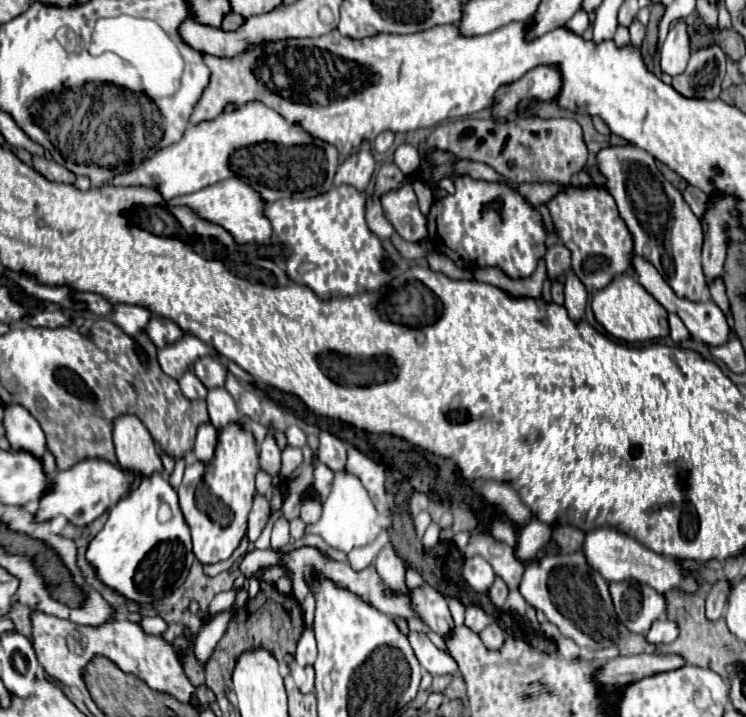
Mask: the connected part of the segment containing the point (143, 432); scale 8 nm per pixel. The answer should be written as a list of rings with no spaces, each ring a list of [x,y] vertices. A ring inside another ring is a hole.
[[[122,415],[114,421],[114,447],[120,467],[128,473],[150,475],[164,471],[154,439],[134,415]]]

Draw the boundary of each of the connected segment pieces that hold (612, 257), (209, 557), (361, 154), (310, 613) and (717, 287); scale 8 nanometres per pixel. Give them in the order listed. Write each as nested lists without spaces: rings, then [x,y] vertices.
[[[562,185],[548,201],[548,211],[560,241],[570,249],[572,271],[586,289],[604,289],[616,275],[634,275],[634,269],[630,269],[630,253],[634,253],[632,233],[618,215],[614,197],[602,185]]]
[[[234,423],[220,431],[218,449],[212,461],[186,465],[182,485],[178,487],[178,503],[192,533],[192,551],[200,563],[226,561],[242,541],[256,493],[254,475],[258,471],[260,463],[254,435]]]
[[[364,141],[360,151],[354,153],[350,159],[346,159],[338,167],[336,177],[334,177],[334,185],[352,185],[358,191],[364,191],[370,183],[374,167],[376,167],[376,163],[372,159],[370,145],[368,145],[368,141]]]
[[[308,593],[306,599],[302,601],[302,613],[304,613],[306,625],[312,625],[312,619],[314,619],[314,595],[312,593]]]
[[[716,279],[716,281],[710,281],[710,295],[712,295],[712,301],[728,315],[730,313],[730,303],[728,303],[728,297],[726,297],[726,289],[724,289],[724,283],[722,279]]]

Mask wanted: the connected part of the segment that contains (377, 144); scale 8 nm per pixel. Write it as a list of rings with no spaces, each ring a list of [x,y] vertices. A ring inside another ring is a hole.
[[[390,131],[380,133],[380,135],[376,137],[376,141],[374,141],[374,149],[376,149],[378,153],[384,153],[384,151],[392,145],[392,141],[394,141],[394,133],[390,133]]]

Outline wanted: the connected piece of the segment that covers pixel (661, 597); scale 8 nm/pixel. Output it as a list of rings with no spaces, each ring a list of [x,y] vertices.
[[[638,581],[610,583],[610,595],[618,619],[634,633],[644,635],[666,613],[666,595],[650,589],[650,585],[638,585]]]

